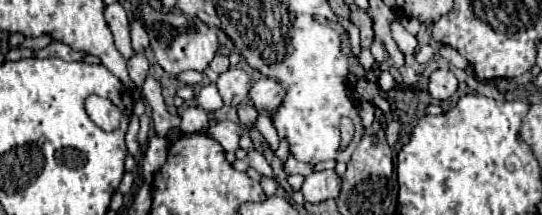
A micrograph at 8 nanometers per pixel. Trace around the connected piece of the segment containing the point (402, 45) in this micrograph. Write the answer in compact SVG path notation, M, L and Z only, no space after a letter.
M395 16L395 20L391 22L391 34L393 34L393 40L397 42L397 46L399 46L399 50L401 50L403 54L413 54L413 52L415 52L417 40L415 40L413 34L409 34L409 32L401 26L399 16Z

